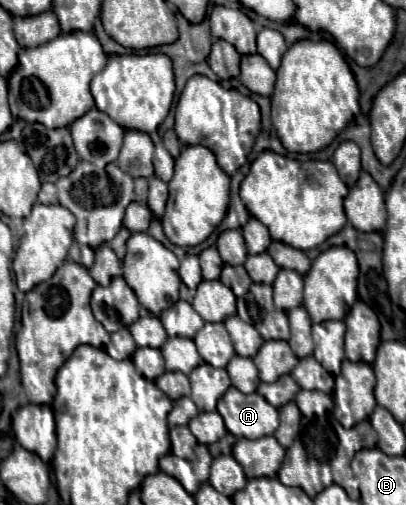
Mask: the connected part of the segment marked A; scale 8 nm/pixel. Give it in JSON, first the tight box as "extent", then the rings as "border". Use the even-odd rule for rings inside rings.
{"extent":[218,387,278,439],"border":[[[230,387],[218,401],[218,413],[234,437],[260,439],[278,429],[278,409],[258,393],[246,395],[236,387]]]}

